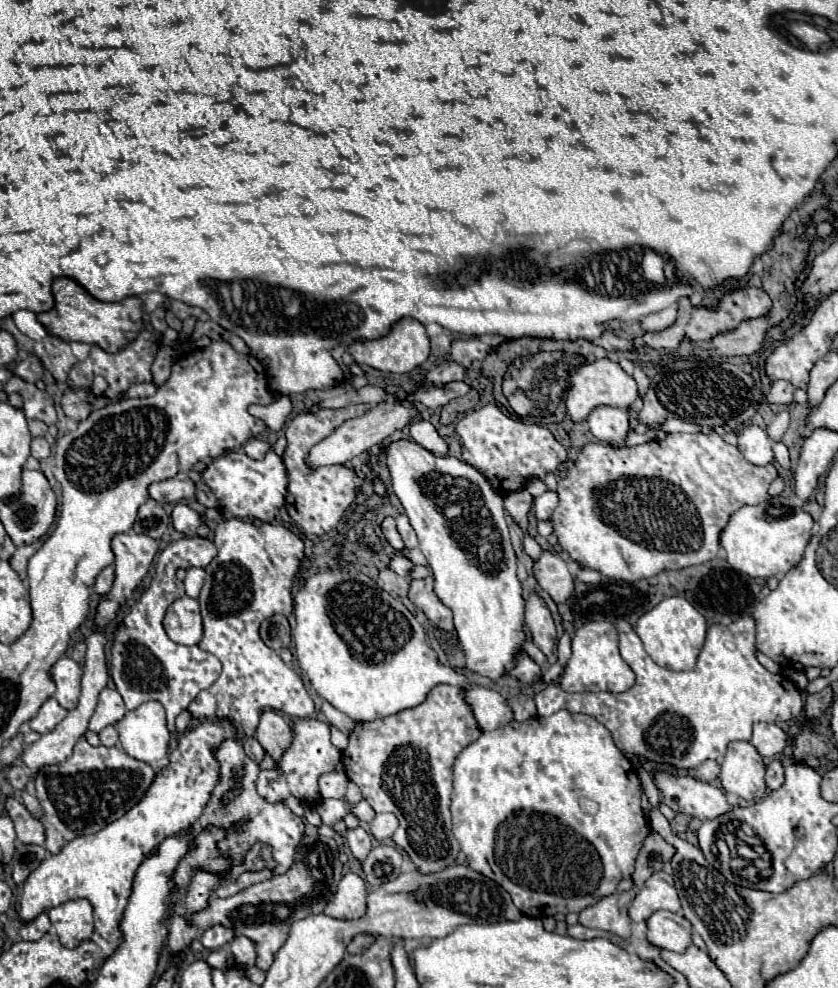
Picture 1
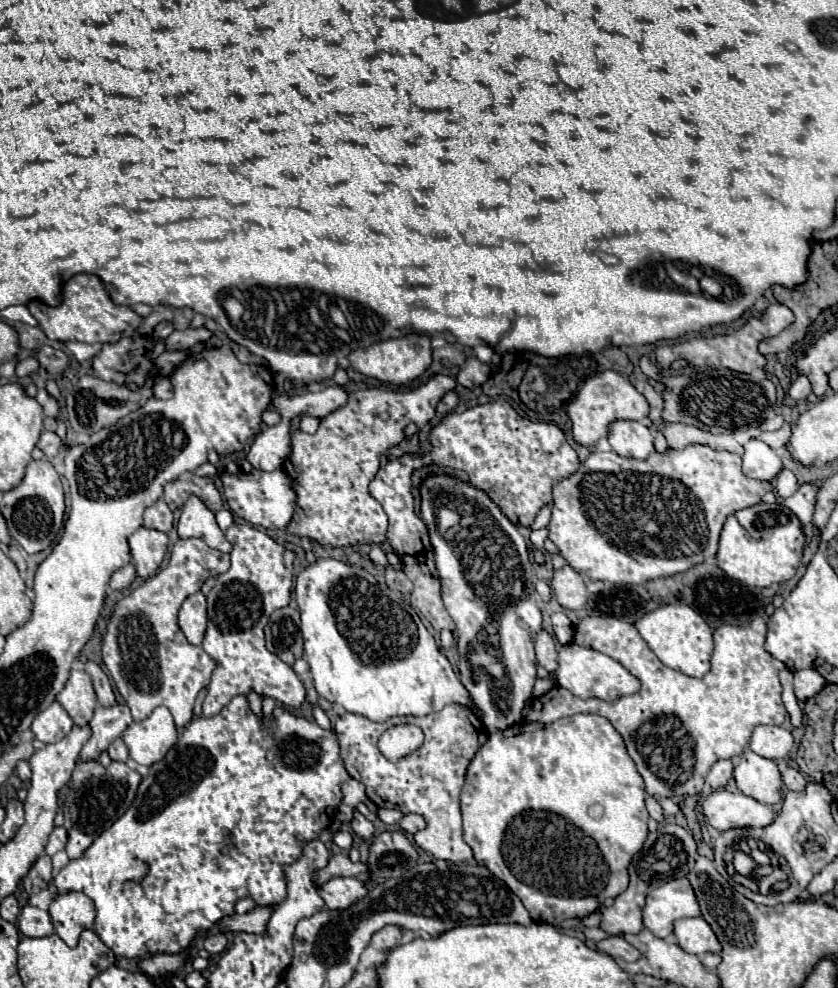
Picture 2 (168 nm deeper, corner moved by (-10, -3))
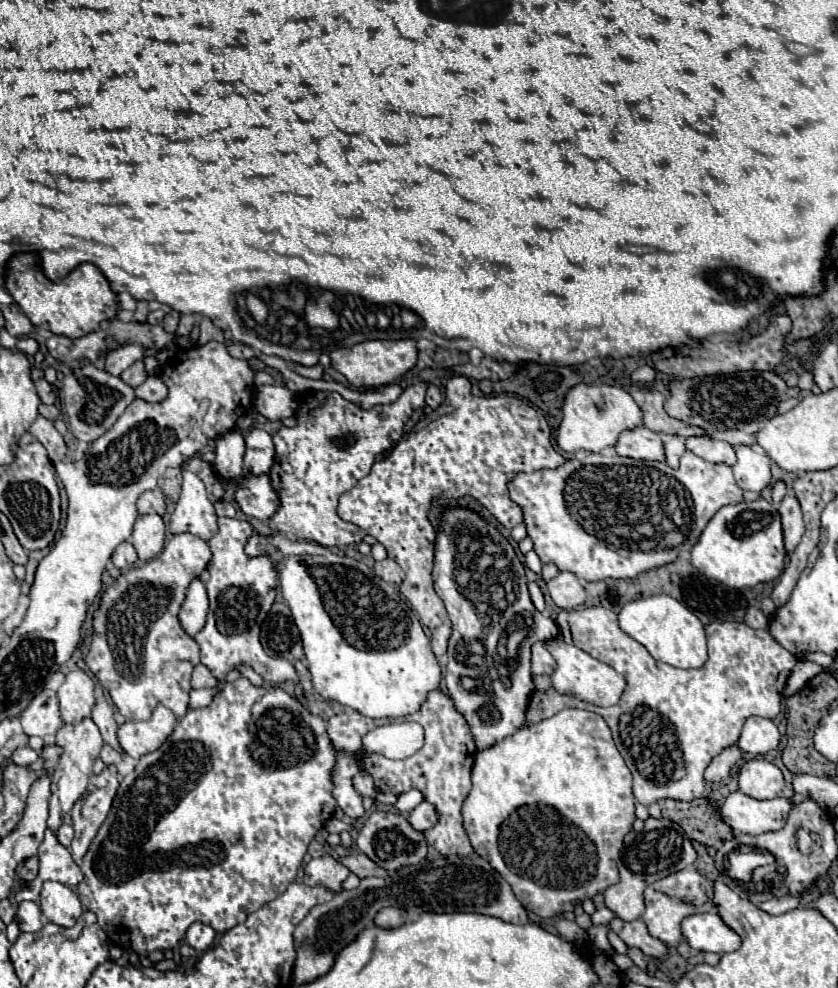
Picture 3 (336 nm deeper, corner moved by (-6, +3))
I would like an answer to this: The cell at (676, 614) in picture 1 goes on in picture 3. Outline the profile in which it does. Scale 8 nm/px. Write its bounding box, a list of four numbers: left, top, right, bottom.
[618,594,706,668]

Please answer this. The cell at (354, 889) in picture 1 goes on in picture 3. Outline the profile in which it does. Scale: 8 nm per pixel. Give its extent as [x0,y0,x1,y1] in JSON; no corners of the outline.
[304,854,350,890]

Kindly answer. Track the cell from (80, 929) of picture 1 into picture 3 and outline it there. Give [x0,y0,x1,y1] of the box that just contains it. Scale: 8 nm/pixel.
[40,882,82,928]

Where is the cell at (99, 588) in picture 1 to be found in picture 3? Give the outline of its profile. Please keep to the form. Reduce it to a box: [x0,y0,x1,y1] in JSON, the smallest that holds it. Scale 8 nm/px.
[112,542,138,570]

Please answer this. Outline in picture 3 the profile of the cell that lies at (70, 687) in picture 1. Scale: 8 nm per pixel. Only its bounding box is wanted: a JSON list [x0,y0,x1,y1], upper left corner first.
[58,670,94,724]

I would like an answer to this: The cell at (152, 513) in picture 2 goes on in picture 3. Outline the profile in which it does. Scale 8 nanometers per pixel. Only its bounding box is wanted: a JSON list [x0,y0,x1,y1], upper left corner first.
[138,488,164,514]

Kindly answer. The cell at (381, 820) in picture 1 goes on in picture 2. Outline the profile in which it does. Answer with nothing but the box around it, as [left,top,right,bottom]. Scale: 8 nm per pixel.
[398,814,426,834]

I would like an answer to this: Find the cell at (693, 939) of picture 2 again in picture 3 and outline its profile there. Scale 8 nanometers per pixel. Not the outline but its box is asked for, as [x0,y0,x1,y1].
[682,912,742,954]

